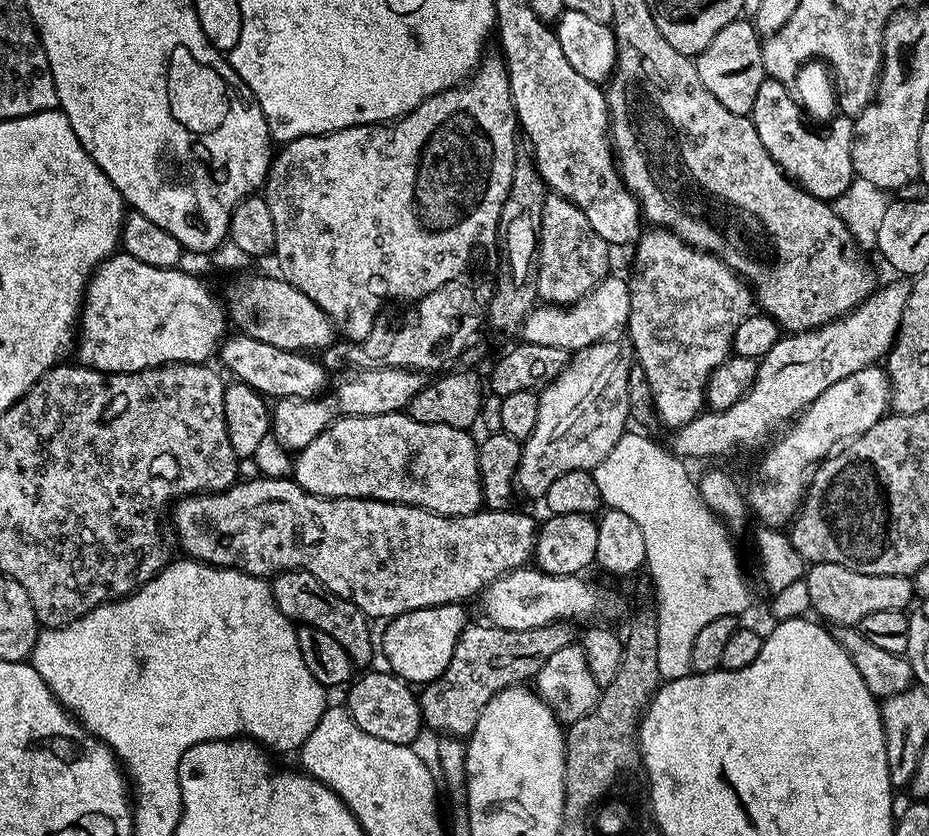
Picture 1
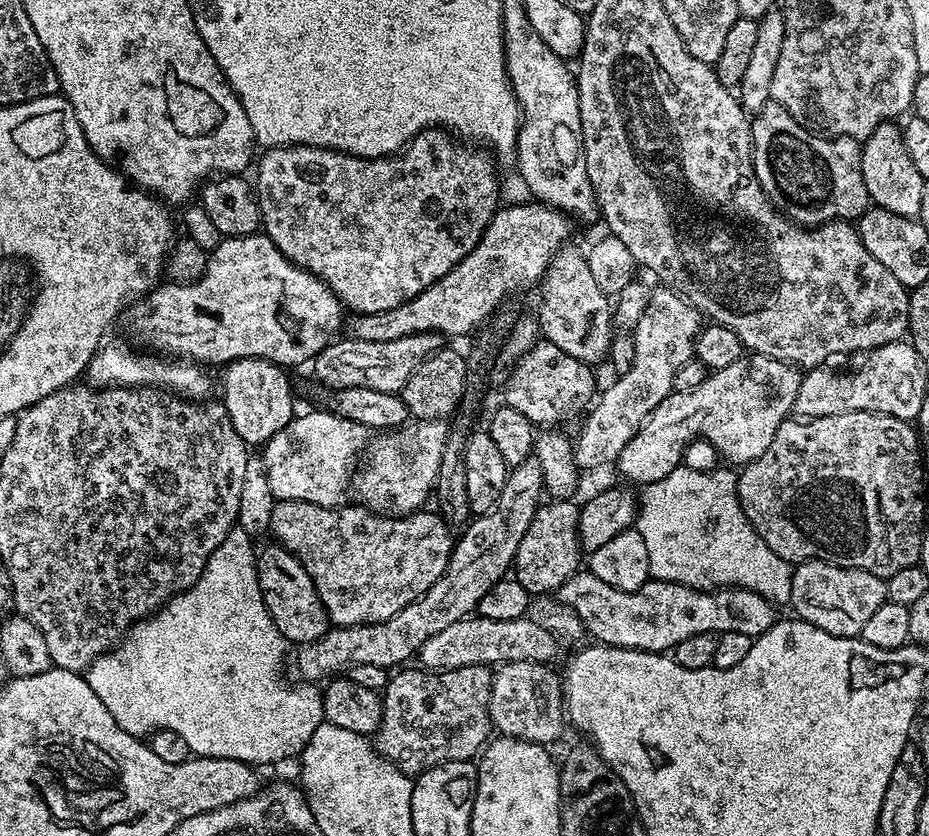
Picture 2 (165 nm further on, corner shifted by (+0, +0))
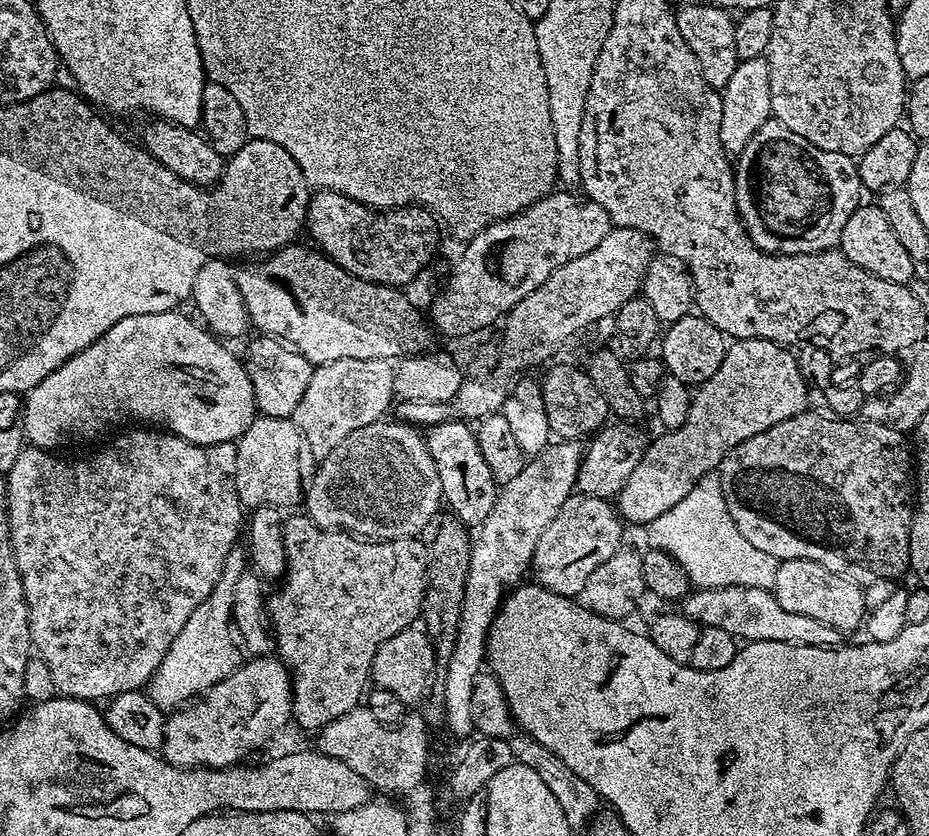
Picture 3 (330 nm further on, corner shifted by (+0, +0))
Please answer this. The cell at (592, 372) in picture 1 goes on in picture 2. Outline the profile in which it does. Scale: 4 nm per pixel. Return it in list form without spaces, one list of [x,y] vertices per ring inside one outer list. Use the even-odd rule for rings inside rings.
[[[529,458],[516,468],[511,469],[506,478],[506,486],[502,486],[502,494],[498,498],[496,505],[484,516],[476,516],[469,519],[466,527],[461,531],[465,532],[461,536],[459,533],[458,539],[452,545],[452,553],[442,578],[438,578],[438,582],[434,582],[434,586],[430,586],[430,590],[426,590],[426,594],[422,594],[414,602],[410,602],[410,606],[398,610],[398,614],[394,614],[389,620],[383,620],[377,624],[332,626],[329,627],[328,633],[324,636],[308,638],[303,642],[297,643],[300,645],[297,648],[295,645],[294,651],[290,656],[291,671],[293,668],[300,675],[297,677],[301,681],[321,682],[320,680],[325,679],[324,681],[327,681],[343,670],[353,668],[358,664],[362,666],[382,666],[392,670],[408,662],[403,662],[403,660],[408,660],[411,656],[413,659],[419,653],[421,646],[426,642],[426,638],[434,638],[434,634],[438,634],[441,630],[446,630],[446,626],[454,626],[454,622],[467,620],[469,616],[479,609],[484,595],[499,580],[503,580],[509,575],[518,554],[518,546],[522,542],[526,530],[530,530],[536,509],[542,503],[543,492],[544,475],[540,472],[539,462],[534,458]]]

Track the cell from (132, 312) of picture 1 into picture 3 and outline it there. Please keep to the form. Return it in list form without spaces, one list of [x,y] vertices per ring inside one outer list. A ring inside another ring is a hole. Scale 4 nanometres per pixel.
[[[293,242],[263,258],[252,258],[235,269],[236,286],[242,296],[248,323],[257,333],[276,336],[314,366],[338,362],[342,358],[382,358],[395,361],[401,356],[415,356],[429,347],[429,325],[420,312],[403,296],[400,288],[366,282],[329,260],[315,247],[303,248]]]

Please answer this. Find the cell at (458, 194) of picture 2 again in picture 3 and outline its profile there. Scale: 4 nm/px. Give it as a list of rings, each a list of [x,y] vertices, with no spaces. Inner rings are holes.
[[[323,190],[317,191],[315,195],[308,201],[308,216],[306,219],[306,232],[312,235],[311,243],[315,245],[319,251],[323,252],[329,260],[332,260],[338,266],[342,266],[342,270],[346,270],[350,274],[354,274],[358,278],[362,278],[366,282],[374,282],[375,284],[388,284],[392,288],[400,288],[408,284],[428,263],[432,260],[432,255],[436,252],[436,228],[438,232],[438,221],[432,213],[425,208],[418,208],[409,206],[406,208],[389,208],[387,210],[377,210],[374,208],[367,208],[364,204],[354,202],[352,198],[346,198],[337,192],[325,192]]]

